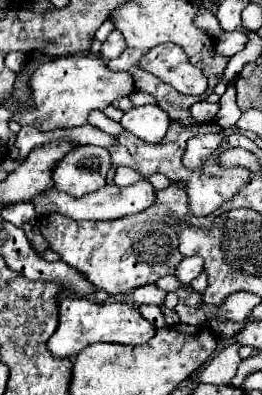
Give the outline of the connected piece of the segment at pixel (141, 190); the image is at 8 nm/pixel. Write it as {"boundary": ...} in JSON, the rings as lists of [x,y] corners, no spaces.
{"boundary":[[[140,179],[134,185],[128,187],[118,187],[118,185],[104,185],[102,189],[88,193],[80,199],[74,197],[64,197],[64,193],[56,193],[54,189],[50,189],[48,193],[44,193],[44,197],[36,197],[34,205],[36,205],[36,215],[44,215],[44,213],[62,213],[70,219],[90,219],[90,221],[100,221],[100,219],[116,219],[116,217],[124,217],[124,215],[132,215],[132,213],[140,213],[144,209],[148,209],[152,203],[156,201],[156,191],[150,185],[150,181]]]}

